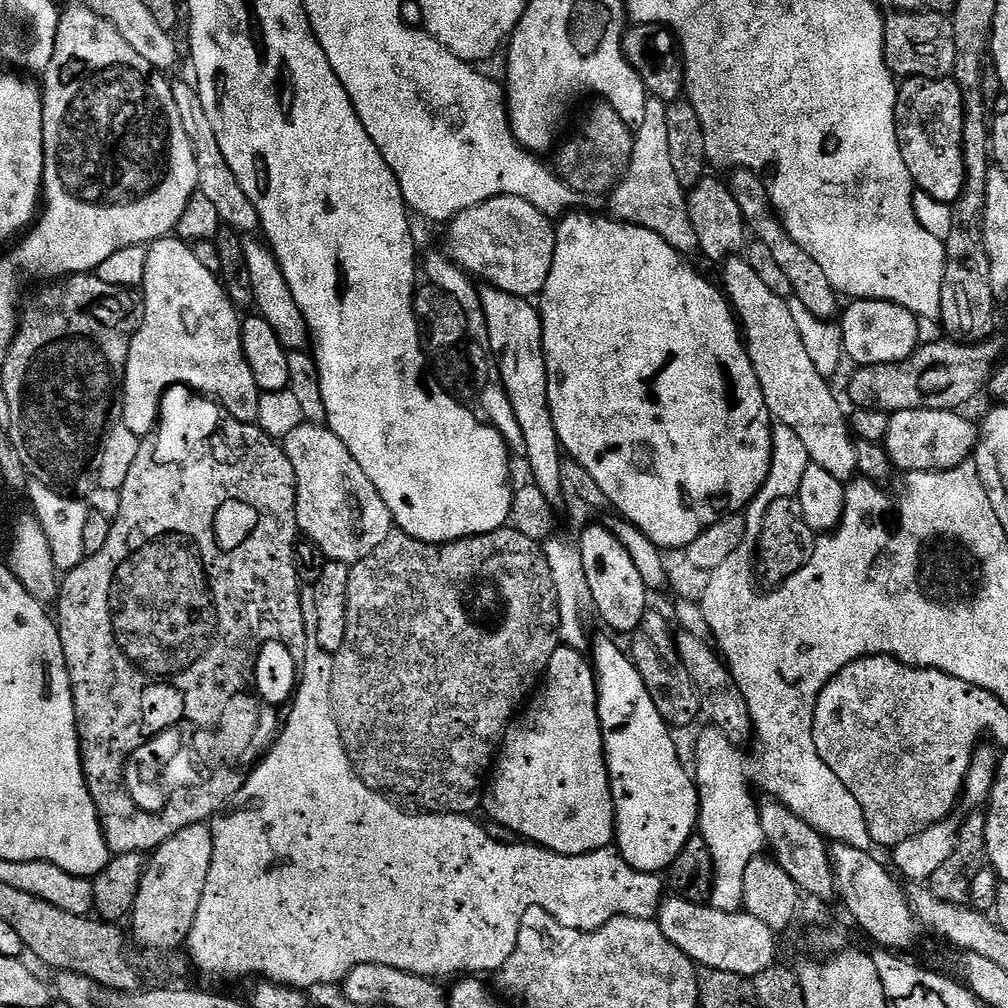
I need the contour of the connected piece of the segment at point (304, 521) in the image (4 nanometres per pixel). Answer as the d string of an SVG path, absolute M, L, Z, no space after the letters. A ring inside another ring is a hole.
M305 422L286 434L282 447L290 466L294 466L297 529L318 546L325 561L337 560L351 566L366 554L374 554L394 531L392 515L342 438L323 424Z

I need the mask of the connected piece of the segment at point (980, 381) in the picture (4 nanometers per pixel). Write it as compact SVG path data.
M1000 338L979 342L943 339L933 344L921 343L909 360L897 364L866 364L857 367L848 384L848 396L853 400L853 405L889 414L923 408L947 412L963 409L963 404L970 403L979 392L983 393L987 389L996 365L1005 355L1004 344Z

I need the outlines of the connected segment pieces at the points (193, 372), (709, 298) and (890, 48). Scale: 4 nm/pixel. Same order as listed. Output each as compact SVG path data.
M175 235L152 241L147 245L147 250L146 274L142 285L142 319L140 329L132 337L124 371L122 422L134 430L136 436L147 437L157 427L160 399L168 389L177 386L215 400L244 424L255 422L261 390L254 382L254 374L246 362L240 337L241 317L225 292L221 277L210 274L210 270L198 262L192 244Z
M579 210L567 213L555 225L555 230L554 266L550 270L550 278L546 278L546 286L543 292L538 297L538 307L542 318L542 330L544 331L544 357L546 358L546 370L548 371L550 414L554 418L554 430L558 430L561 449L571 459L578 461L582 466L586 466L590 478L594 478L594 482L598 482L598 486L602 486L602 491L606 493L609 505L613 509L616 507L615 511L623 516L625 520L629 520L631 524L638 526L638 530L642 530L642 534L646 534L646 538L650 538L650 542L657 544L661 550L687 549L688 544L694 542L694 538L698 538L698 534L702 534L710 526L714 526L726 516L743 513L748 505L752 503L753 498L762 490L762 486L769 483L772 476L772 429L774 421L772 415L768 413L766 398L762 398L762 386L758 382L758 374L754 374L754 366L748 357L748 349L742 339L742 332L738 327L738 321L732 311L732 306L717 285L715 288L706 277L699 276L684 261L687 259L681 253L676 252L674 246L670 246L670 242L666 242L666 238L658 238L658 234L654 234L654 230L646 230L642 226L634 226L633 224L623 224L621 220L613 220L611 215L608 214L593 214Z
M896 12L884 21L884 57L897 78L925 76L942 80L954 70L954 26L947 15L938 12Z

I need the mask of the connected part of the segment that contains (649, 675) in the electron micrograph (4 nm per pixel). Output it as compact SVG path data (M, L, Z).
M655 610L645 612L642 622L638 622L636 629L630 633L630 640L632 640L630 655L634 666L638 670L638 674L642 674L642 682L646 682L646 690L650 690L650 698L654 698L654 706L658 706L658 714L662 714L668 727L679 730L679 728L690 727L696 719L699 721L702 713L698 694L694 690L694 682L690 682L690 674L686 674L686 666L682 666L682 658L676 652L676 636L669 617L666 618L662 613L655 612Z

